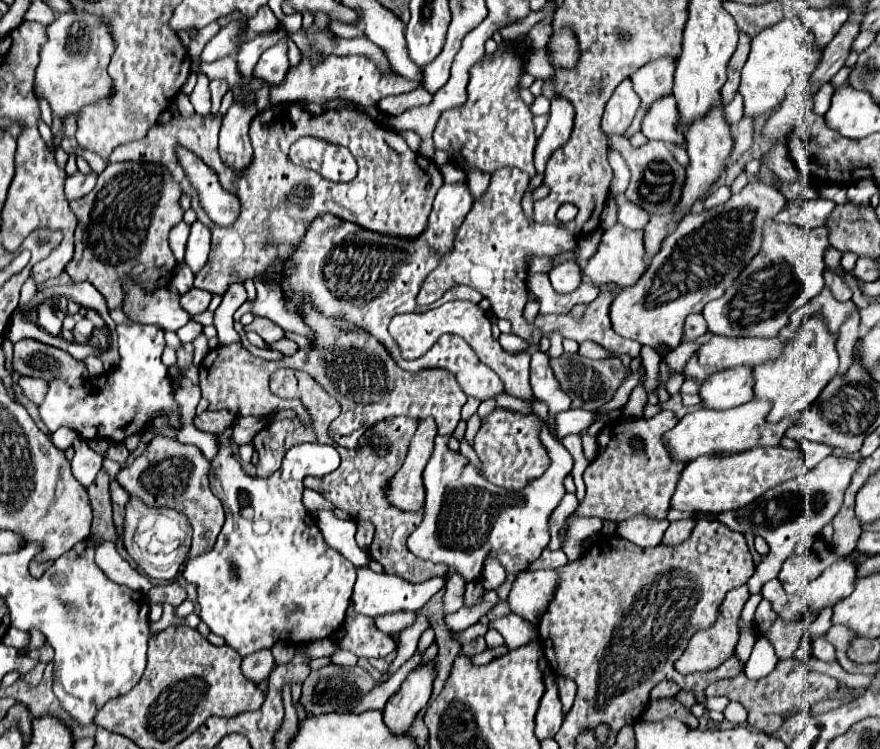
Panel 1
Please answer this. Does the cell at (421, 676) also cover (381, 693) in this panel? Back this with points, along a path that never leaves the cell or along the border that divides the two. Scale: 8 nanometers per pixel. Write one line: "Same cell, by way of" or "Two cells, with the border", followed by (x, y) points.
Two cells, with the border (382, 710), (386, 706), (388, 699), (402, 686), (406, 677), (416, 667), (421, 666)

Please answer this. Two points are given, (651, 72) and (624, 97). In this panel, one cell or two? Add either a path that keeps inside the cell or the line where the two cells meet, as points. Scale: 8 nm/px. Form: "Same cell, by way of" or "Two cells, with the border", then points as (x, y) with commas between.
Two cells, with the border (622, 136), (631, 126), (633, 119), (636, 116), (636, 113), (639, 111), (639, 108), (641, 108), (641, 99), (640, 96), (634, 91), (632, 78)

